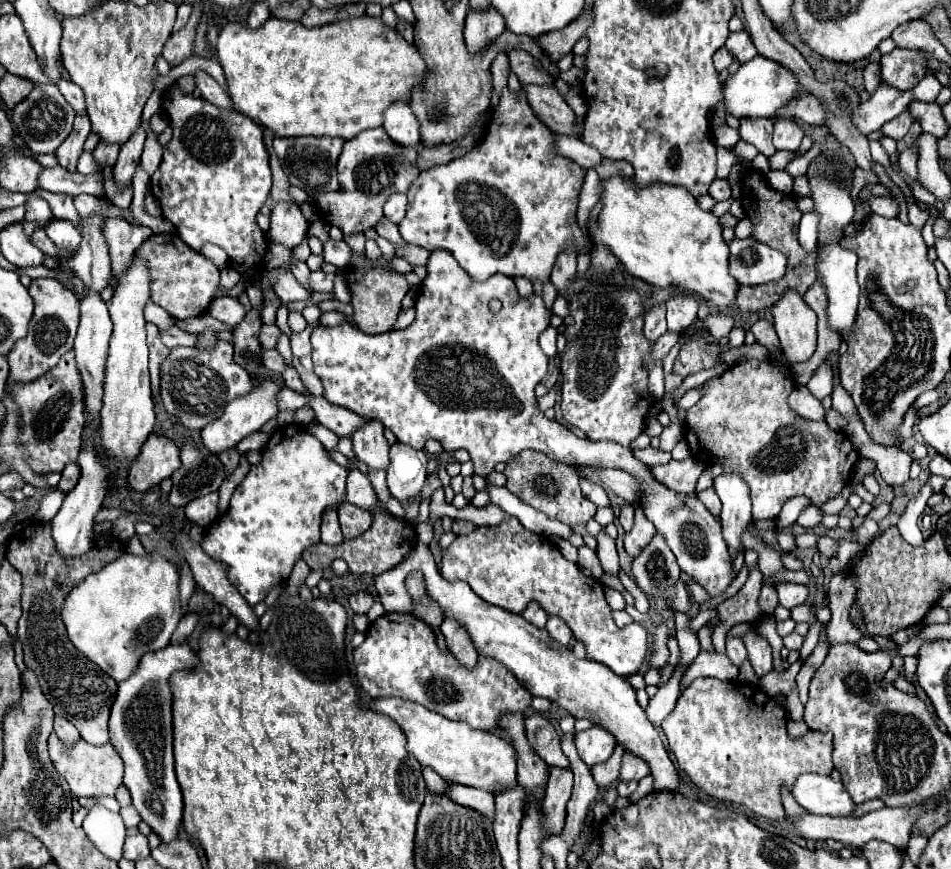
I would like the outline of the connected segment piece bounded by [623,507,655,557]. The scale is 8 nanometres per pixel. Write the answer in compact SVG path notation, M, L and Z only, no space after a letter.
M635 507L635 523L633 529L629 533L625 533L623 543L625 543L625 551L631 557L637 557L641 553L641 549L651 541L651 537L655 535L655 527L651 521L647 521L647 517L643 515L641 507Z

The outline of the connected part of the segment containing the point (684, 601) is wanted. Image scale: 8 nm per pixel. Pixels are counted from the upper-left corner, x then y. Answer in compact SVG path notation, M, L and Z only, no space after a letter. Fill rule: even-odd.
M679 579L679 583L675 583L675 599L671 599L671 605L677 609L677 611L683 611L687 613L689 611L689 593L685 591L685 585L683 581Z

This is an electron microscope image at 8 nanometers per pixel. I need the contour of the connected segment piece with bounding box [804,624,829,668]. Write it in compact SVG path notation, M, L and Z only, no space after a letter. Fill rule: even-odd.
M823 624L821 627L818 644L813 653L809 656L809 659L807 659L804 664L809 665L810 667L818 668L823 663L829 650L826 628L827 624Z

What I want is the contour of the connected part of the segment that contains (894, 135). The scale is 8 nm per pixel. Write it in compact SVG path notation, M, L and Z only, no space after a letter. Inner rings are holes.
M903 111L903 115L899 115L899 117L895 117L893 121L885 123L885 125L881 127L881 131L883 131L885 137L891 137L891 139L899 141L899 139L903 139L903 137L907 135L911 123L913 123L911 113L909 113L909 111Z

